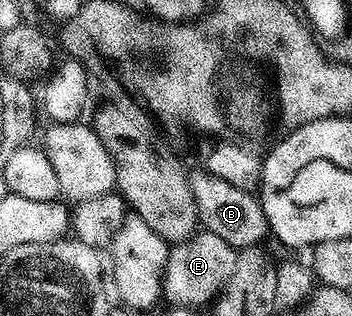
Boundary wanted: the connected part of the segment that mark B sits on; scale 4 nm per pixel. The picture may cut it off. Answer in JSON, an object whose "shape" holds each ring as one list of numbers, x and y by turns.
{"shape":[[205,169,191,170,188,178,190,192,198,206,198,217,205,230,216,233,216,237,224,237,224,241,228,241,228,245,235,249,257,248,258,242,267,238,268,228,261,202,255,196,253,199,246,187,224,181]]}

